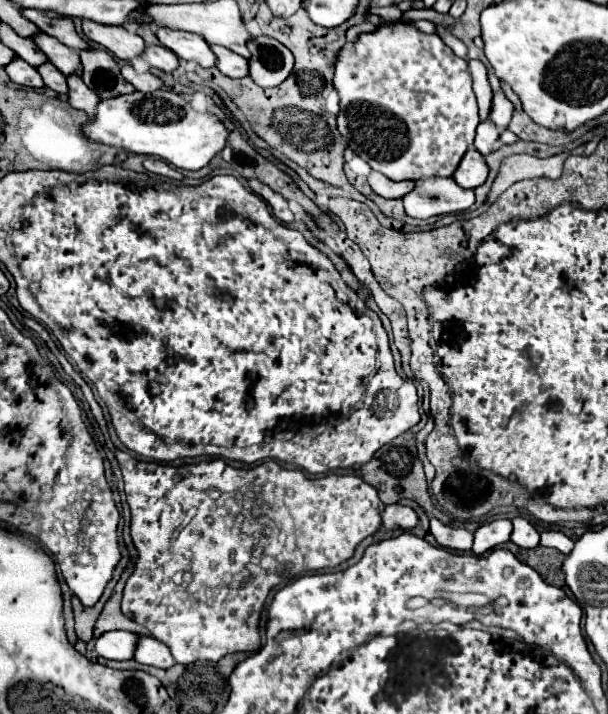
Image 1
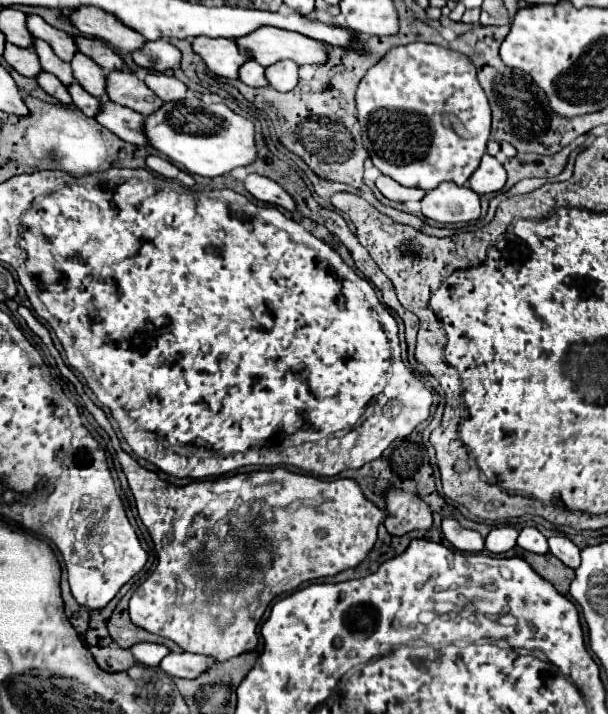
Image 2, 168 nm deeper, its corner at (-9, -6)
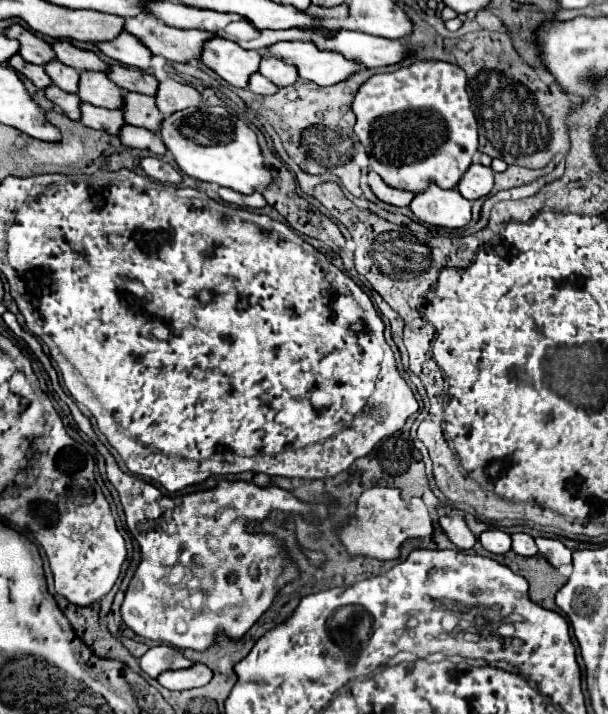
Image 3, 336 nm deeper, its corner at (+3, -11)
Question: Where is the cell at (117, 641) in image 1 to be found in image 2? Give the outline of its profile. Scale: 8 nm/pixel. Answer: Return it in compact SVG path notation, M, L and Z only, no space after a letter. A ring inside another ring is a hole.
M138 643L136 647L130 647L130 653L148 667L158 667L160 661L170 653L170 649L166 645L158 645L158 643Z

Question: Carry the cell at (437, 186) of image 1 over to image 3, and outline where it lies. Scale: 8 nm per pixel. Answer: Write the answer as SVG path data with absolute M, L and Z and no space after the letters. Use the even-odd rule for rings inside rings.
M428 186L424 192L416 194L410 202L412 214L430 226L442 228L462 228L470 222L470 200L466 200L456 188L442 190L438 186Z

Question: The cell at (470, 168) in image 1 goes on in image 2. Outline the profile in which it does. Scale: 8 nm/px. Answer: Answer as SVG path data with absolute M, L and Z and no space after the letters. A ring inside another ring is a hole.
M488 153L482 157L480 167L468 179L468 187L472 191L476 191L478 195L496 193L504 187L504 183L506 183L506 171L504 171L502 163Z

